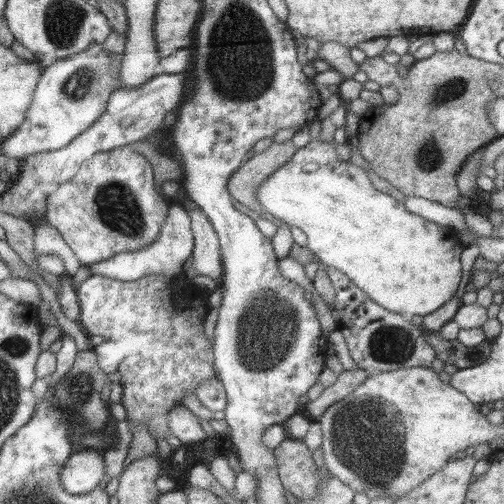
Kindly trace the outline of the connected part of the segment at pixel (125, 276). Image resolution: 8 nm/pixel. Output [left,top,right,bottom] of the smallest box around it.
[89,205,194,285]

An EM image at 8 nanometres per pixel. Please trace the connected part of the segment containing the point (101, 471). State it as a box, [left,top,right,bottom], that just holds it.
[62,448,106,495]

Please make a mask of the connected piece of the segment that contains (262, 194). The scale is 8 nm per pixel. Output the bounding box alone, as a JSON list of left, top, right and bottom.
[255,122,466,316]

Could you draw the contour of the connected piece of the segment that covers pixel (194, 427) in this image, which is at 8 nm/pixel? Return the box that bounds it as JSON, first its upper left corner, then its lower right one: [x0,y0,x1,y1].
[168,404,207,445]

